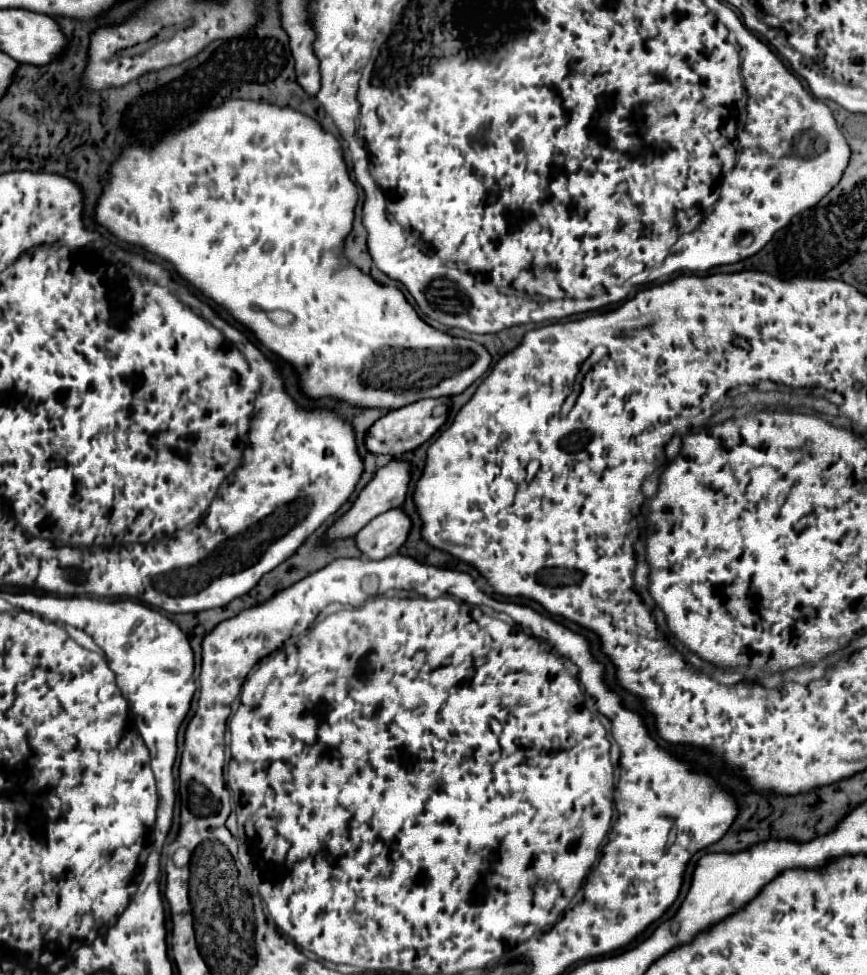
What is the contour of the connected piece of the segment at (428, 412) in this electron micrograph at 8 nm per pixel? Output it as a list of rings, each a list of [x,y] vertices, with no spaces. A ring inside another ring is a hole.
[[[447,397],[421,399],[421,401],[411,403],[407,407],[389,411],[387,415],[377,419],[369,427],[365,441],[363,441],[365,449],[373,455],[389,455],[389,457],[397,457],[397,455],[403,455],[407,451],[413,451],[439,431],[439,427],[447,421],[447,411],[449,411],[449,399]]]

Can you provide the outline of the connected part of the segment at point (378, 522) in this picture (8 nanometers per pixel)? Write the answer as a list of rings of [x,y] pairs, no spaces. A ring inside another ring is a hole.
[[[389,509],[387,513],[371,519],[357,535],[357,549],[369,559],[385,559],[405,543],[411,529],[411,519],[401,509]]]

